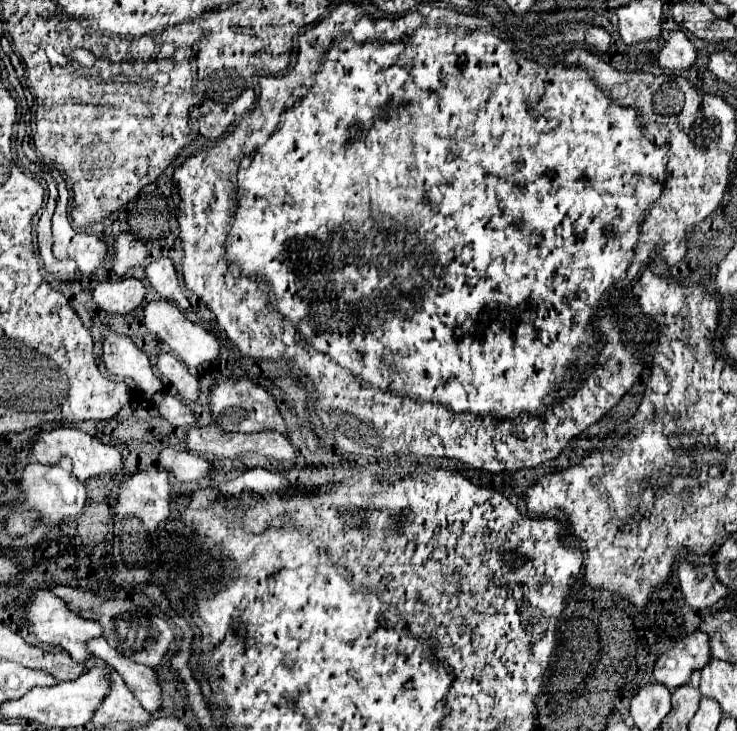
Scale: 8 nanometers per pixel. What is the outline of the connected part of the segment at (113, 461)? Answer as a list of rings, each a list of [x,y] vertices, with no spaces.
[[[60,426],[54,430],[40,432],[38,440],[32,446],[32,452],[40,464],[56,464],[60,456],[70,456],[74,462],[74,474],[80,480],[86,480],[88,476],[96,476],[96,474],[106,474],[106,472],[116,474],[122,470],[122,458],[114,446],[108,446],[108,444],[96,440],[94,436],[90,436],[82,430],[76,430],[76,428]]]

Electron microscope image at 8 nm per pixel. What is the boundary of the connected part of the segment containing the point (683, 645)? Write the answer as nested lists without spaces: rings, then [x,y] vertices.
[[[694,630],[680,638],[668,652],[654,662],[654,678],[670,690],[688,682],[692,670],[700,670],[710,660],[708,634]]]

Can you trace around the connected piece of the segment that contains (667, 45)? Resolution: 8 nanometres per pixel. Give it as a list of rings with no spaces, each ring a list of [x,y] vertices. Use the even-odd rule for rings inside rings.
[[[674,30],[668,34],[656,60],[660,68],[690,68],[696,60],[696,48],[682,30]]]

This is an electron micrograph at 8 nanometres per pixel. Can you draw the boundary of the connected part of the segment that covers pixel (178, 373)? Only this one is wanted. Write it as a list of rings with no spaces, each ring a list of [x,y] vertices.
[[[168,352],[158,354],[156,368],[166,378],[166,382],[178,392],[178,396],[182,396],[186,402],[194,402],[198,398],[198,380],[188,372],[188,368],[182,362],[178,362],[176,356]]]

